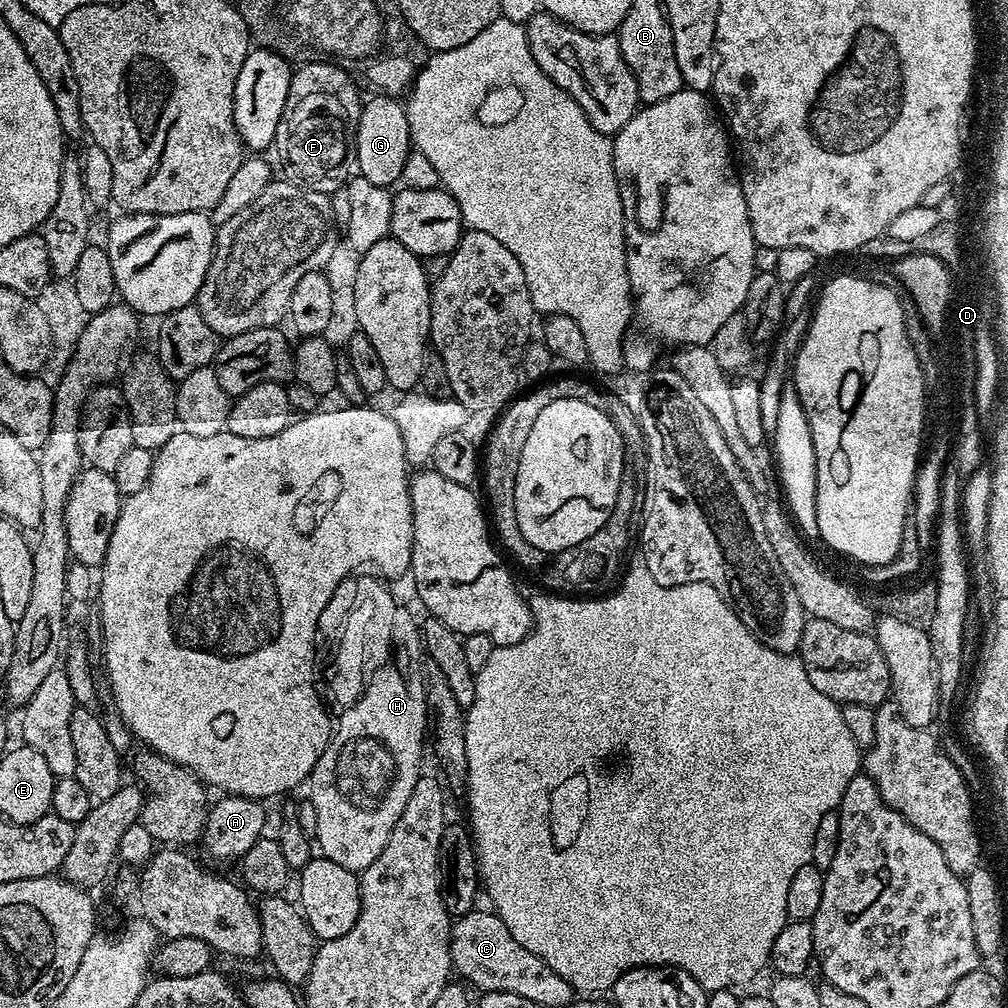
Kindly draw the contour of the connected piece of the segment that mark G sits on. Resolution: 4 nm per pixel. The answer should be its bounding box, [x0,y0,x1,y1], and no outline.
[354,95,413,188]

